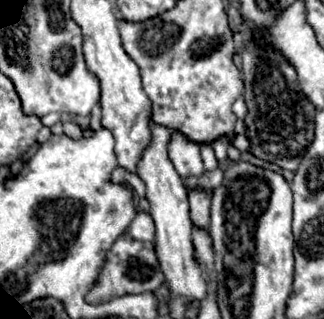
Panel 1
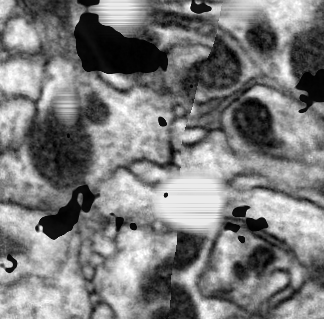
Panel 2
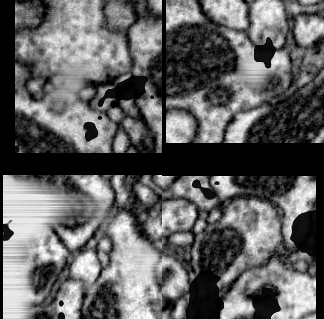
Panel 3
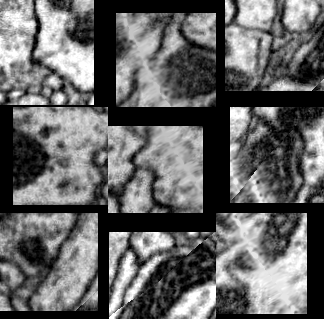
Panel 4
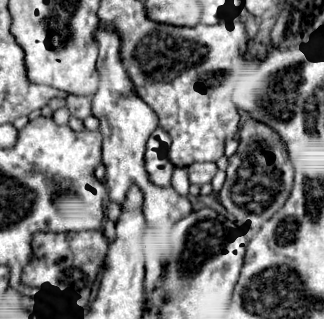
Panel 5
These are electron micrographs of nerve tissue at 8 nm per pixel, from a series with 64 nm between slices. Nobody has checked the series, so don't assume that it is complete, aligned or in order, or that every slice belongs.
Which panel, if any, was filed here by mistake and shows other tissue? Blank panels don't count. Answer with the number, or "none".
none

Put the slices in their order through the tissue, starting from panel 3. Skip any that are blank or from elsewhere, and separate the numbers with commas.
3, 2, 5, 4, 1

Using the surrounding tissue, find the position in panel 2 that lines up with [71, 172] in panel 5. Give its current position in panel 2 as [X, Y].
[152, 264]

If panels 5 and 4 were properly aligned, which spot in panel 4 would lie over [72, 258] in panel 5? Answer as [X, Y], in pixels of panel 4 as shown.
[34, 233]

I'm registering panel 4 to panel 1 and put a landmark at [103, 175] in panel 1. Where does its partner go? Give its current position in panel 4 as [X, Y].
[83, 150]

